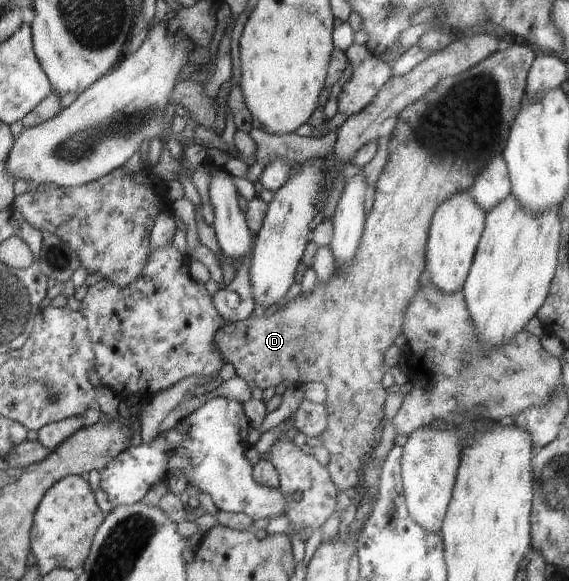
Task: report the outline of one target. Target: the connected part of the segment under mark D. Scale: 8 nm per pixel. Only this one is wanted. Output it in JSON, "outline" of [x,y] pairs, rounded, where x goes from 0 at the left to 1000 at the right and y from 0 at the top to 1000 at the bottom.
{"outline":[[[886,76],[865,95],[833,110],[828,117],[800,131],[773,138],[743,169],[714,182],[699,198],[694,220],[685,231],[685,241],[680,244],[682,274],[654,329],[654,336],[657,337],[656,356],[649,368],[643,370],[638,399],[615,460],[608,466],[596,466],[591,458],[589,468],[575,485],[557,484],[541,504],[529,504],[525,509],[503,520],[499,527],[485,528],[462,544],[450,546],[441,542],[438,547],[420,554],[392,554],[378,573],[378,599],[387,606],[388,616],[395,625],[404,623],[409,627],[415,645],[431,654],[438,668],[459,668],[459,671],[466,671],[473,666],[485,668],[489,656],[522,657],[522,654],[531,659],[543,656],[566,657],[573,664],[576,683],[568,697],[576,709],[576,728],[575,737],[562,747],[562,756],[566,768],[578,776],[580,793],[573,804],[594,840],[594,847],[603,847],[610,840],[626,838],[634,833],[634,809],[640,793],[656,778],[656,771],[663,762],[666,740],[675,719],[675,695],[682,680],[680,663],[677,661],[680,637],[675,630],[675,606],[687,594],[703,590],[707,551],[714,539],[715,525],[721,523],[721,516],[728,511],[742,472],[749,465],[749,417],[761,367],[784,341],[789,341],[801,330],[826,327],[826,320],[831,317],[835,305],[847,294],[847,289],[854,287],[870,267],[882,265],[891,232],[902,213],[902,205],[912,189],[919,167],[924,165],[924,134],[940,98],[940,83],[933,77]]]}

